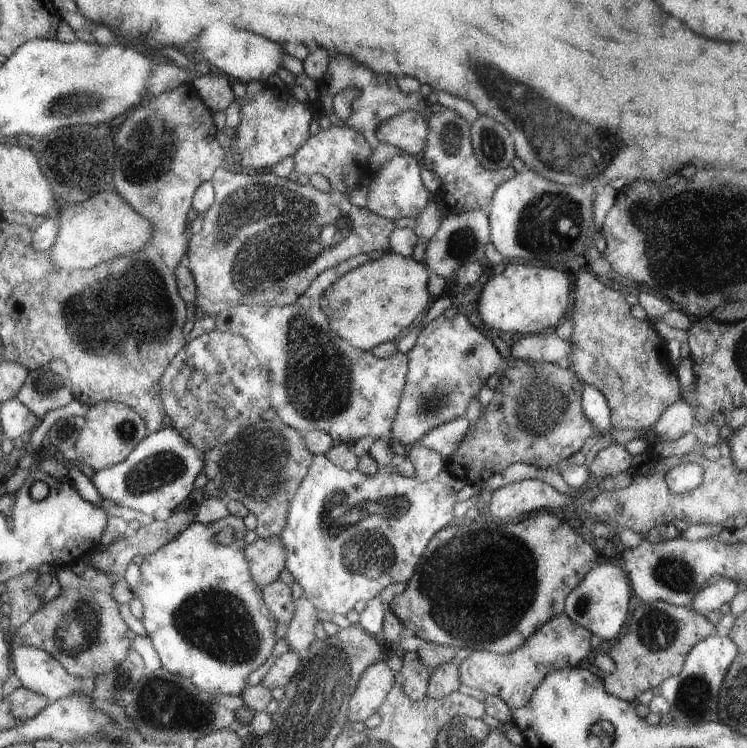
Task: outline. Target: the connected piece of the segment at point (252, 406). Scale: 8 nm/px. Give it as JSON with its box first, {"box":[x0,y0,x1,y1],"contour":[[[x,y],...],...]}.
{"box":[162,332,269,450],"contour":[[[209,332],[189,341],[186,348],[171,362],[162,379],[162,402],[174,428],[183,434],[197,448],[204,450],[221,449],[225,444],[234,443],[251,422],[269,408],[269,382],[267,372],[253,358],[247,340],[239,334]]]}

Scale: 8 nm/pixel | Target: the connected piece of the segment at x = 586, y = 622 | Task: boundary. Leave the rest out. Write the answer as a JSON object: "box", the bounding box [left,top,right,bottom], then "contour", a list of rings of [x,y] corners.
{"box":[563,560,633,642],"contour":[[[613,560],[601,562],[599,566],[593,566],[583,580],[569,592],[565,598],[563,613],[579,626],[583,626],[591,635],[598,637],[601,642],[614,639],[629,609],[629,600],[633,597],[627,574],[615,564]]]}

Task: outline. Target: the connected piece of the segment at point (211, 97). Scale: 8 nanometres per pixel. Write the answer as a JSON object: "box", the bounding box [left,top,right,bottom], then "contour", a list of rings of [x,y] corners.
{"box":[191,73,235,113],"contour":[[[223,73],[207,74],[200,78],[194,78],[191,84],[213,113],[227,110],[235,100],[231,82]]]}

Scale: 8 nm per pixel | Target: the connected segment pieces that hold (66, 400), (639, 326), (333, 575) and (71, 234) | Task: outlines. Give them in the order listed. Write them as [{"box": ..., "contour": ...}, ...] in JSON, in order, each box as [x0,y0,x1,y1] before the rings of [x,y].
[{"box":[16,360,75,420],"contour":[[[55,360],[32,370],[16,398],[40,420],[59,408],[69,406],[75,398],[67,364],[63,364],[63,360]]]},{"box":[555,270,680,431],"contour":[[[579,270],[574,283],[573,306],[568,317],[573,322],[573,330],[569,334],[571,350],[565,358],[557,360],[555,364],[561,368],[569,368],[577,376],[579,383],[589,384],[603,394],[613,430],[626,428],[644,431],[651,428],[659,420],[659,416],[662,416],[663,412],[680,398],[678,378],[675,366],[669,362],[667,356],[666,341],[659,336],[648,318],[634,320],[630,316],[631,307],[620,292],[615,292],[609,286],[601,284],[589,272]]]},{"box":[277,454,456,616],"contour":[[[317,454],[314,455],[313,462],[310,464],[309,471],[302,480],[298,491],[295,492],[294,496],[291,496],[287,504],[286,527],[279,532],[277,540],[282,542],[282,548],[285,550],[285,567],[293,577],[294,582],[301,587],[303,591],[302,598],[305,598],[316,610],[324,611],[327,614],[345,616],[347,612],[353,609],[356,602],[367,602],[378,596],[380,592],[383,592],[383,589],[389,586],[389,584],[406,582],[411,578],[411,574],[415,571],[423,550],[427,547],[433,536],[441,528],[445,528],[449,523],[453,522],[453,506],[456,502],[456,493],[449,486],[445,486],[445,484],[439,482],[437,477],[429,480],[429,482],[425,482],[425,484],[419,484],[413,478],[403,478],[403,476],[400,476],[395,472],[395,465],[378,468],[377,472],[373,475],[363,475],[357,470],[345,471],[341,470],[341,468],[335,468],[331,462],[327,461],[327,458],[323,454]]]},{"box":[49,191,155,270],"contour":[[[115,191],[99,192],[93,198],[89,198],[83,204],[75,204],[75,206],[59,206],[58,215],[61,218],[61,228],[59,228],[59,236],[55,240],[55,244],[49,248],[51,260],[57,268],[81,270],[81,268],[93,268],[105,260],[113,260],[117,256],[123,254],[133,254],[133,252],[143,251],[147,244],[151,243],[155,235],[155,224],[151,220],[147,220],[145,216],[141,216],[139,212],[135,212],[133,208]]]}]

